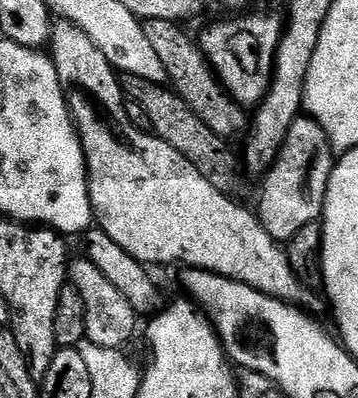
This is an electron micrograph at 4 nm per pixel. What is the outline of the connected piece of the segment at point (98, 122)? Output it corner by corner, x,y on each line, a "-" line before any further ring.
65,19
55,20
50,30
48,56
54,62
56,75
60,79
62,90
66,92
66,105
70,108
71,117
74,118
74,128
78,131
78,138
82,140
82,150
86,156
88,195
94,208
94,221
97,228
106,232
108,239
113,239
115,243
120,243
120,247
124,247
124,251
128,251
128,255
132,255
137,261
142,262
147,267
155,267
154,265
182,265
181,267
203,269
209,273
219,273
228,279
244,283
248,287
252,287
269,297
293,303
298,307
306,307
306,304
310,301
310,293
306,290
309,288
299,281
292,271
287,250
279,242
274,241
272,235
268,235
268,231
264,231
257,212
253,208
245,209
244,206
237,205
234,202
235,198
231,194
216,191
216,187
212,187
212,183
208,183
208,179
204,179
204,175
200,175
200,171
196,171
196,167
192,167
192,163
188,163
188,159
184,159
184,155
180,155
180,151
176,151
176,147
168,147
168,143
164,143
160,138
154,136
153,132
138,130
132,124
130,117
126,114
126,101
124,100
124,90
119,74
114,66
108,63
108,59
104,59
104,51
100,51
92,43
92,39
88,39
88,35
84,35
84,31
80,31
80,27
76,27
71,21

